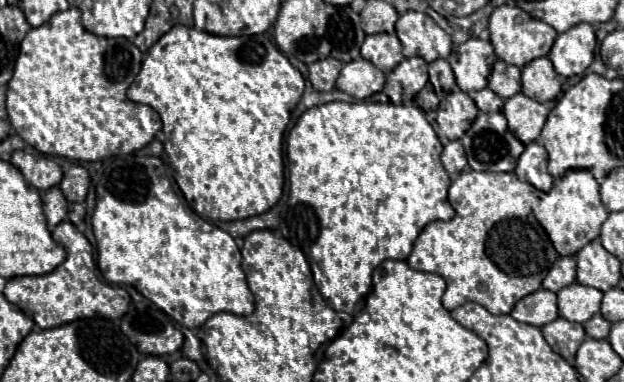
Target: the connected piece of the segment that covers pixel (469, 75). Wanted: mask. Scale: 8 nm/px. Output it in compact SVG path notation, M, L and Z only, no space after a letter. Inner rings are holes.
M473 37L457 45L449 57L449 63L461 91L469 93L469 91L485 89L495 59L497 57L489 41Z

